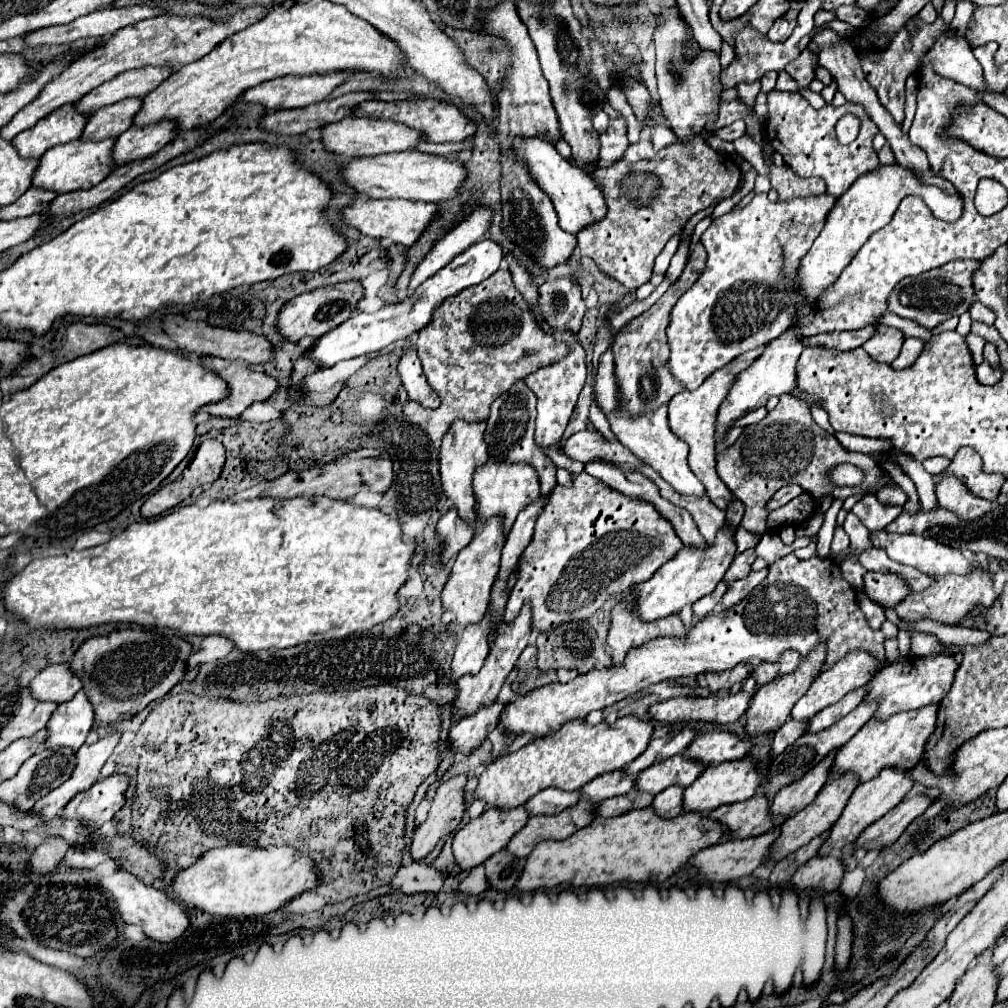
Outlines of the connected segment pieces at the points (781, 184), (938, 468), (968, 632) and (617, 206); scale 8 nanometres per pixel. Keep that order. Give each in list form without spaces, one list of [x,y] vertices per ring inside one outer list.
[[[770,166],[772,188],[778,192],[780,202],[790,202],[794,198],[810,198],[818,194],[826,194],[826,186],[822,178],[800,178],[792,168]]]
[[[934,456],[934,458],[926,458],[922,464],[924,464],[926,472],[936,474],[936,476],[942,476],[942,472],[944,472],[944,468],[948,467],[950,460],[948,458],[942,458],[942,456]]]
[[[902,620],[902,626],[900,628],[910,628],[910,630],[918,630],[918,632],[930,632],[934,636],[938,636],[944,644],[960,644],[960,646],[966,646],[966,644],[982,644],[984,638],[990,640],[992,634],[990,632],[982,632],[982,630],[976,630],[976,628],[952,628],[952,626],[940,626],[938,622],[932,622],[932,620],[922,620],[922,622],[904,622]]]
[[[696,134],[690,138],[690,142],[676,142],[660,152],[652,148],[652,140],[640,140],[636,144],[630,144],[620,162],[616,162],[610,168],[594,170],[592,180],[602,188],[608,212],[602,220],[588,224],[576,234],[580,256],[592,258],[604,274],[616,278],[620,284],[632,290],[650,280],[656,256],[664,250],[666,242],[686,226],[686,222],[696,212],[706,210],[712,204],[724,198],[732,198],[736,194],[742,180],[742,172],[730,154],[712,150],[704,142],[704,138]]]

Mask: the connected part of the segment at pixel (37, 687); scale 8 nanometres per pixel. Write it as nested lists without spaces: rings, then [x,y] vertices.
[[[68,664],[48,666],[30,682],[30,692],[36,700],[56,704],[72,700],[80,688],[80,680],[72,674]]]

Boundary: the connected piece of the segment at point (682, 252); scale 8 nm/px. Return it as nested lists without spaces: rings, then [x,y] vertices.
[[[689,239],[681,242],[676,254],[671,259],[669,268],[665,273],[666,277],[670,280],[671,283],[674,283],[680,277],[686,266],[687,257],[689,254],[689,244]]]

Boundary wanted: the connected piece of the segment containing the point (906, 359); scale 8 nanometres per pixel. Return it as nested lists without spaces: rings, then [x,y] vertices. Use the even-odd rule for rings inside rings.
[[[908,338],[902,346],[902,352],[900,356],[890,364],[894,370],[902,370],[902,368],[908,368],[916,362],[916,358],[922,354],[924,350],[924,342],[918,340],[918,338]]]

